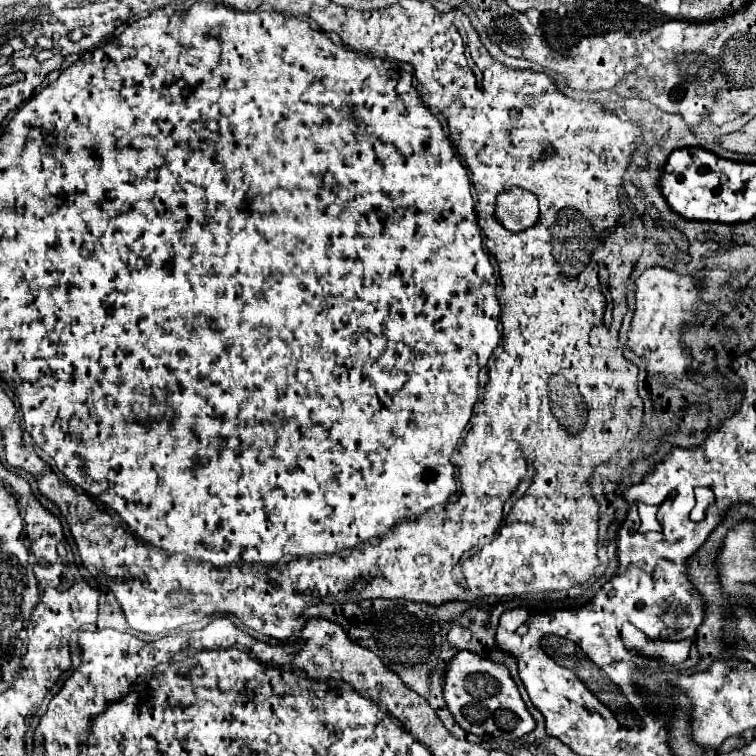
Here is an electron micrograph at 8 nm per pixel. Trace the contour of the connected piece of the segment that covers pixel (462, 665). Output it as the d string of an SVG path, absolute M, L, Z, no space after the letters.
M461 650L447 666L445 684L443 684L445 702L455 716L457 724L471 734L477 736L495 736L505 740L517 740L535 730L535 720L527 710L517 684L513 682L507 666L495 664L493 660Z

